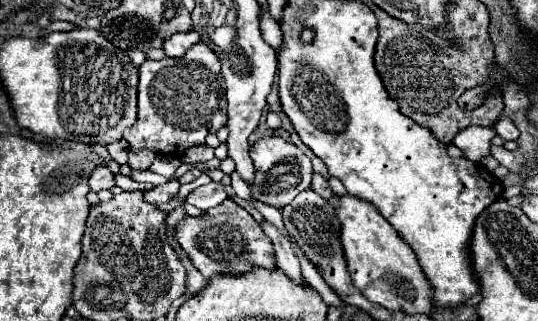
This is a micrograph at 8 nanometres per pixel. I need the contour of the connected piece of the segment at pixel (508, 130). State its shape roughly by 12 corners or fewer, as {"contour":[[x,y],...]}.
{"contour":[[500,115],[494,131],[504,141],[516,141],[520,137],[512,119]]}

